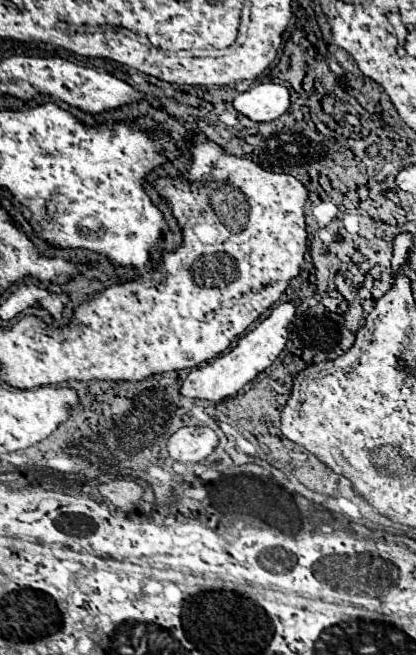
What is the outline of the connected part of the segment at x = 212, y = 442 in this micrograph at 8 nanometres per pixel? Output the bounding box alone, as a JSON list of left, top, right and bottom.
[168,427,218,463]

